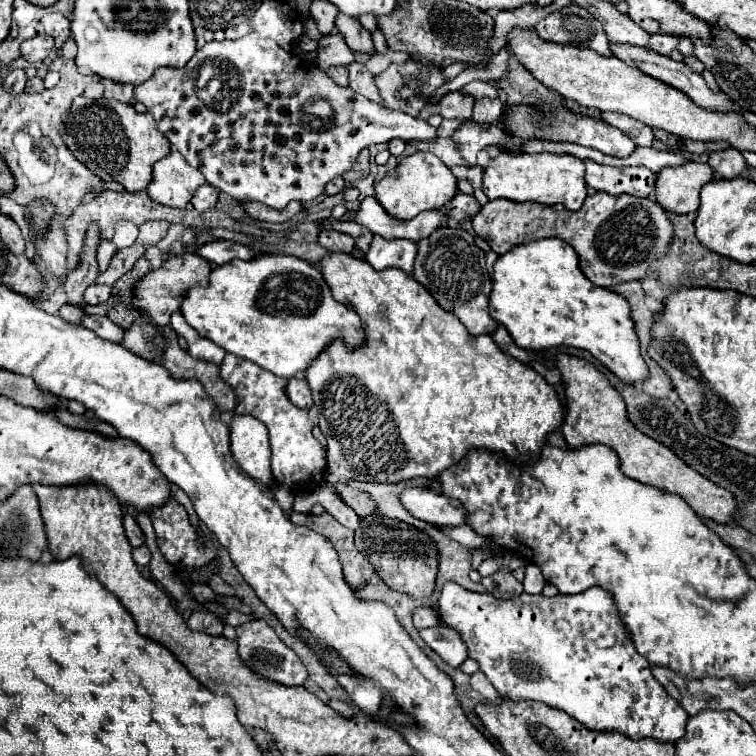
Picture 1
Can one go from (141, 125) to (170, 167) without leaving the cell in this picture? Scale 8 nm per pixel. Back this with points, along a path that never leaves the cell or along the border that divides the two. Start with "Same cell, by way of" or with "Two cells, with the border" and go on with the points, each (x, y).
Two cells, with the border (146, 190), (150, 186), (150, 183), (152, 182), (152, 173), (154, 165), (158, 161), (160, 161), (160, 159), (165, 159), (171, 153), (172, 149)

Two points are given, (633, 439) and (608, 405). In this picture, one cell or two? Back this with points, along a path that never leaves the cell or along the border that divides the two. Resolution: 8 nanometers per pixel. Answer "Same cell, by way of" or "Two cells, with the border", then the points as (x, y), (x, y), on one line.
Same cell, by way of (626, 426)

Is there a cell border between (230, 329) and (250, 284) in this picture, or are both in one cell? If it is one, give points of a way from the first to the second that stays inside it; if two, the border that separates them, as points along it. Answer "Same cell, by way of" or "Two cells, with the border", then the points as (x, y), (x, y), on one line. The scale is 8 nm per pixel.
Same cell, by way of (225, 320), (237, 298)

